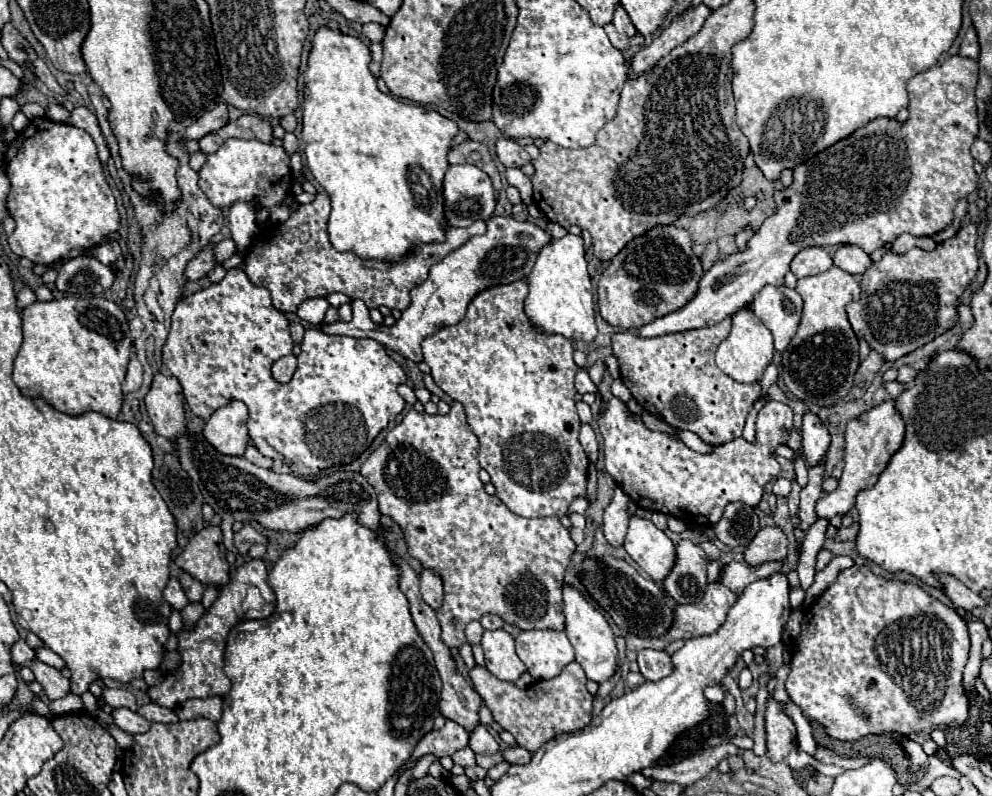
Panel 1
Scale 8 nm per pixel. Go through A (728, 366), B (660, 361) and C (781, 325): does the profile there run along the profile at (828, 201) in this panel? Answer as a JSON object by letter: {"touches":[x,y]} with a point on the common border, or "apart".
{"A":{"touches":[740,307]},"B":{"touches":[683,330]},"C":{"touches":[763,287]}}

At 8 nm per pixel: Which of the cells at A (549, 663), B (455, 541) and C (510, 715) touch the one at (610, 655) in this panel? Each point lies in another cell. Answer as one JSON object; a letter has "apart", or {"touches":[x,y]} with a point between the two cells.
{"A":{"touches":[571,644]},"B":{"touches":[562,607]},"C":{"touches":[582,668]}}

